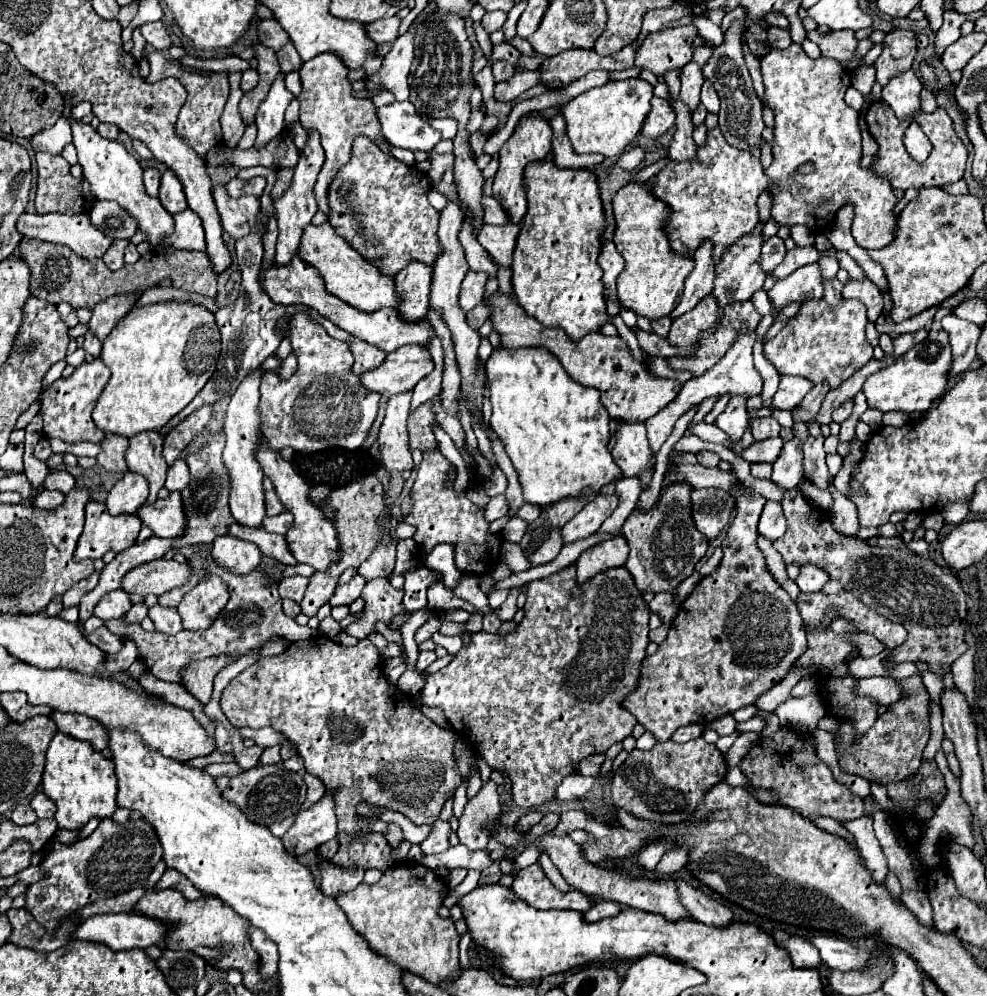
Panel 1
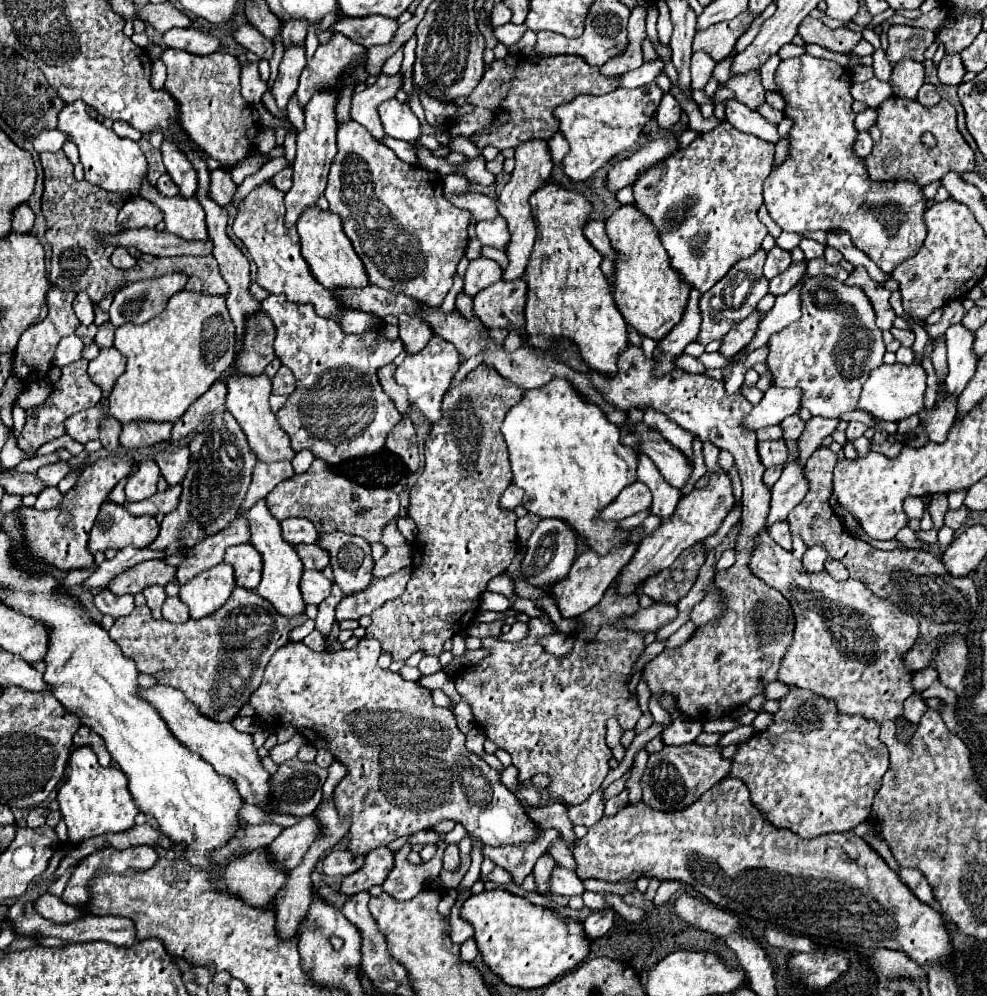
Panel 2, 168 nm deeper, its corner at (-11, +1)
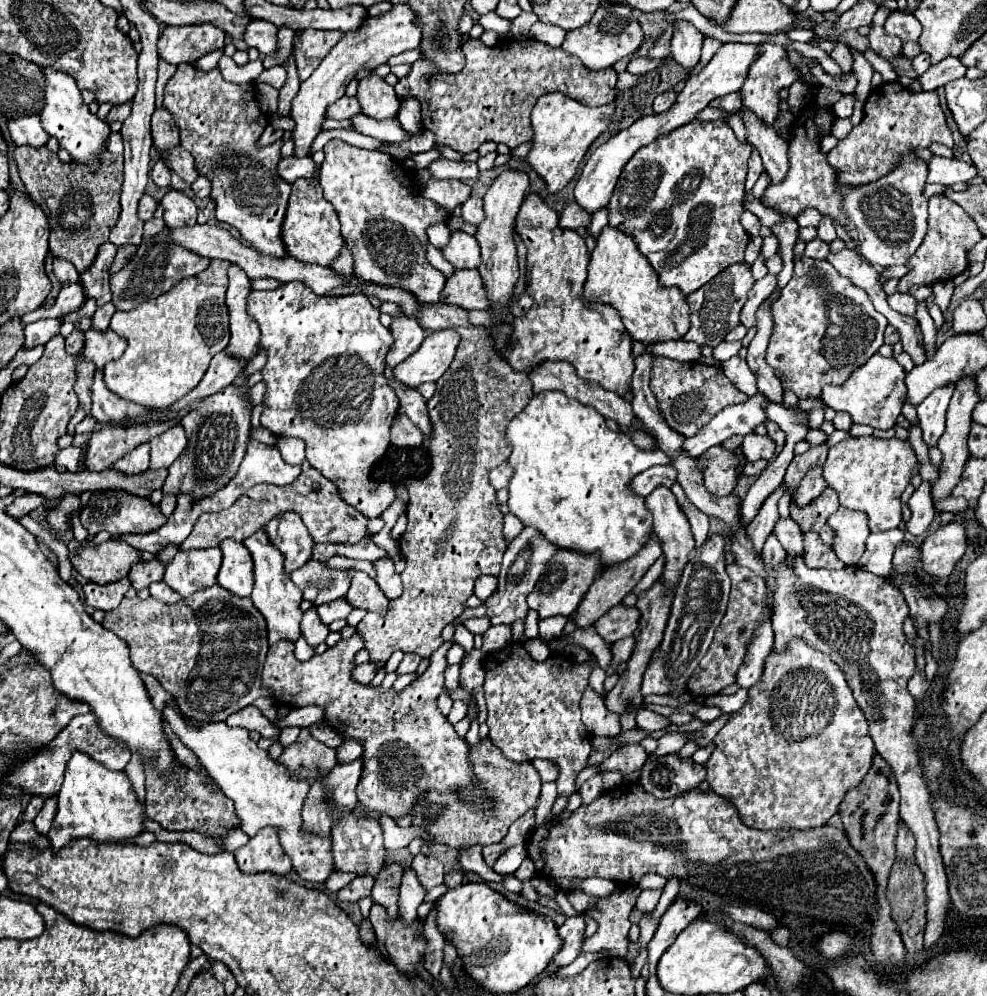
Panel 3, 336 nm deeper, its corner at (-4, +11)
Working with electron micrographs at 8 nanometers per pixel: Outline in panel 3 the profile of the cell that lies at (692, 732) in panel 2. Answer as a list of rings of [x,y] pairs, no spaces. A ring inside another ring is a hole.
[[[639,709],[637,713],[637,725],[645,731],[645,733],[657,733],[663,731],[667,727],[671,727],[671,721],[659,713],[653,713],[649,709]]]

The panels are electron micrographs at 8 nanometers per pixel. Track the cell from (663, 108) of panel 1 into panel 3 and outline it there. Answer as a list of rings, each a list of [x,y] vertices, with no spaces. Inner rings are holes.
[[[665,91],[665,93],[657,95],[655,101],[653,101],[653,111],[655,111],[655,113],[663,113],[663,111],[667,111],[667,109],[675,103],[675,97],[677,97],[675,91]]]

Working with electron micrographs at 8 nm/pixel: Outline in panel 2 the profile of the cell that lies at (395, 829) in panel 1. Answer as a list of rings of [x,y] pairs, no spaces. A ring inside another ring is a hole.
[[[458,823],[438,845],[436,855],[426,863],[410,865],[406,861],[406,855],[412,851],[411,844],[405,844],[394,857],[394,871],[388,873],[388,877],[382,883],[384,893],[388,893],[396,901],[408,901],[412,899],[420,889],[428,887],[439,876],[442,870],[442,858],[444,849],[452,843],[458,843],[460,837],[466,835],[466,829]]]

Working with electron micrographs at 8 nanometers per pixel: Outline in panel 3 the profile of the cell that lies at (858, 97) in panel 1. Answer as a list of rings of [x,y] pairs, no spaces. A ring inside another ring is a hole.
[[[843,95],[843,97],[833,105],[835,117],[851,117],[853,105],[855,105],[855,97],[853,97],[853,95]]]

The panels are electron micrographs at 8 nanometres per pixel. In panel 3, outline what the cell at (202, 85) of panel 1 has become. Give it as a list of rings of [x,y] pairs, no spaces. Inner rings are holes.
[[[181,63],[181,65],[177,65],[175,75],[165,85],[165,103],[163,105],[169,109],[169,113],[173,115],[175,123],[179,127],[181,147],[187,149],[195,157],[197,171],[201,175],[207,175],[213,183],[211,197],[217,199],[217,211],[215,211],[217,221],[223,221],[223,223],[235,227],[241,233],[241,237],[257,253],[285,259],[287,249],[281,239],[281,229],[283,229],[283,219],[285,219],[291,185],[287,181],[281,181],[281,177],[277,177],[277,161],[281,159],[279,157],[281,141],[277,141],[269,147],[263,147],[263,149],[255,147],[255,141],[259,139],[259,135],[263,133],[263,129],[267,127],[269,121],[261,119],[263,113],[257,105],[253,85],[229,83],[223,79],[219,69],[201,71],[193,63]]]

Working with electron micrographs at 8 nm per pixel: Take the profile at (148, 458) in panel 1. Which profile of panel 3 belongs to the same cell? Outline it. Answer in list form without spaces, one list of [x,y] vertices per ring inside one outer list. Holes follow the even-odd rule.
[[[103,371],[95,373],[91,391],[93,391],[93,417],[101,425],[119,425],[123,421],[149,413],[147,407],[141,407],[133,401],[125,401],[123,397],[117,397],[115,393],[111,393],[103,383]]]

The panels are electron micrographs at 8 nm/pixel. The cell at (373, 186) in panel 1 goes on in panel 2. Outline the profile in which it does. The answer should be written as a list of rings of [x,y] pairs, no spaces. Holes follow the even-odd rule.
[[[346,121],[338,131],[338,153],[332,161],[326,185],[330,211],[340,215],[344,233],[354,245],[356,255],[366,267],[372,285],[388,291],[400,291],[426,305],[442,305],[452,287],[452,277],[468,245],[470,213],[444,199],[444,179],[438,173],[400,161],[388,147],[376,141],[360,123]]]

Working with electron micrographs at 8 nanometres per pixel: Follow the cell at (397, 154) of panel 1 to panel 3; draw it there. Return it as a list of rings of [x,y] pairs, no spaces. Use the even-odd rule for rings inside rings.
[[[343,95],[337,103],[329,105],[329,113],[331,119],[351,119],[355,115],[361,115],[361,105],[357,103],[357,97],[347,97]]]

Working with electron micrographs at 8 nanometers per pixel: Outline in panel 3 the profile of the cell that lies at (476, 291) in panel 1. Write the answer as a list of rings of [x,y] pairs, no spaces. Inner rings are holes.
[[[461,231],[451,233],[451,241],[443,249],[443,255],[455,269],[477,269],[481,265],[481,249],[475,237]]]

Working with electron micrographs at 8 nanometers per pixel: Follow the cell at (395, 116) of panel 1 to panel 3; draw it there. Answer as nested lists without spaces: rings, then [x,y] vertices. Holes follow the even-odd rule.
[[[377,73],[359,81],[357,99],[361,109],[371,119],[395,119],[399,113],[399,97],[391,85],[385,83]]]

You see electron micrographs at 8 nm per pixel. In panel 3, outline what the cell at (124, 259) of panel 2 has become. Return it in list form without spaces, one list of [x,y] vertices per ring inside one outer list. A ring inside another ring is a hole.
[[[103,243],[101,251],[97,253],[97,261],[93,263],[93,269],[87,269],[81,275],[81,281],[83,281],[83,287],[87,291],[87,297],[95,299],[97,307],[111,301],[109,269],[111,269],[111,263],[113,263],[115,255],[117,255],[117,247],[113,243]]]

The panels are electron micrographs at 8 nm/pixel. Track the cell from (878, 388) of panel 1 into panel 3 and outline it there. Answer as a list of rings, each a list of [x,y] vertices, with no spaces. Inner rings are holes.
[[[875,353],[863,367],[855,369],[855,373],[843,385],[827,385],[821,393],[821,399],[827,407],[835,411],[845,411],[853,417],[853,423],[865,423],[875,429],[891,429],[897,421],[901,407],[907,397],[905,385],[905,369],[891,357],[881,357]]]

